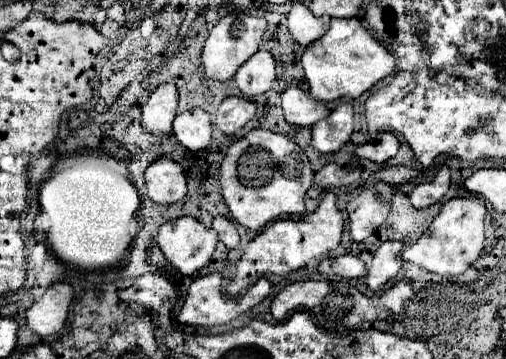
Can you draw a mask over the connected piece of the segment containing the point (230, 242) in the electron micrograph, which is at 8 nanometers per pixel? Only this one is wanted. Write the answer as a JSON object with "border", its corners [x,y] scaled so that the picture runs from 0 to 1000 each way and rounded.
{"border":[[[429,602],[421,613],[421,635],[425,635],[433,669],[449,691],[468,691],[472,685],[472,646],[468,646],[468,635],[464,635],[464,624],[457,613],[449,613],[445,602]]]}

